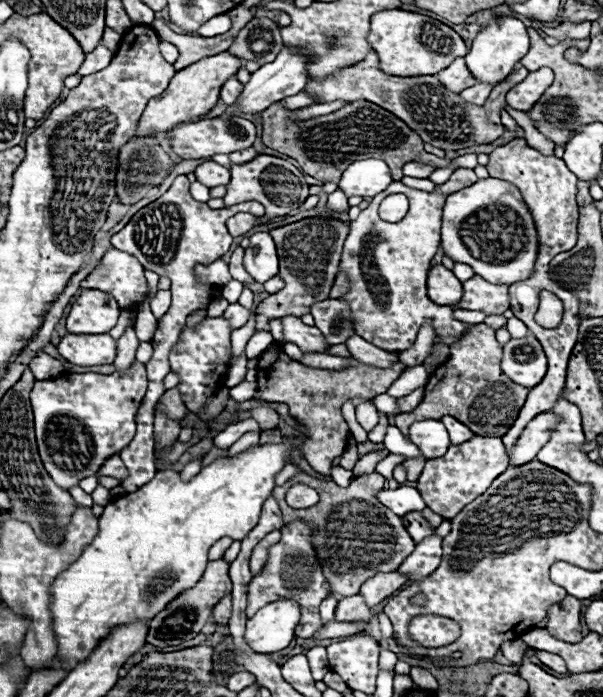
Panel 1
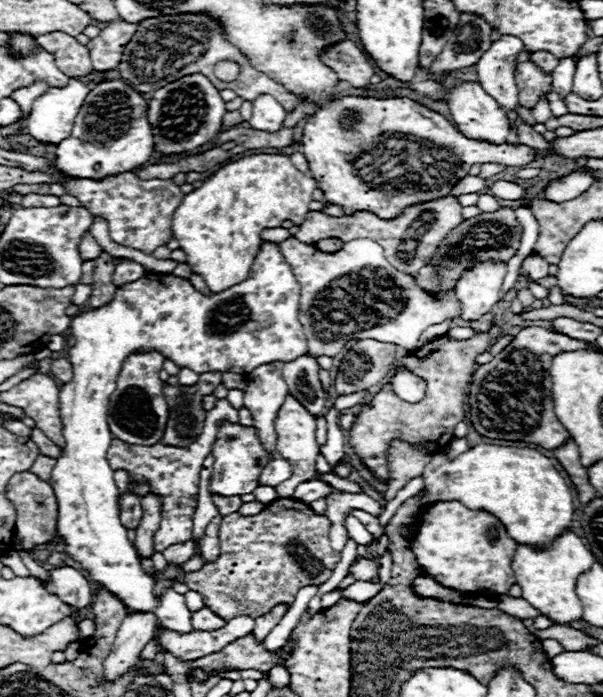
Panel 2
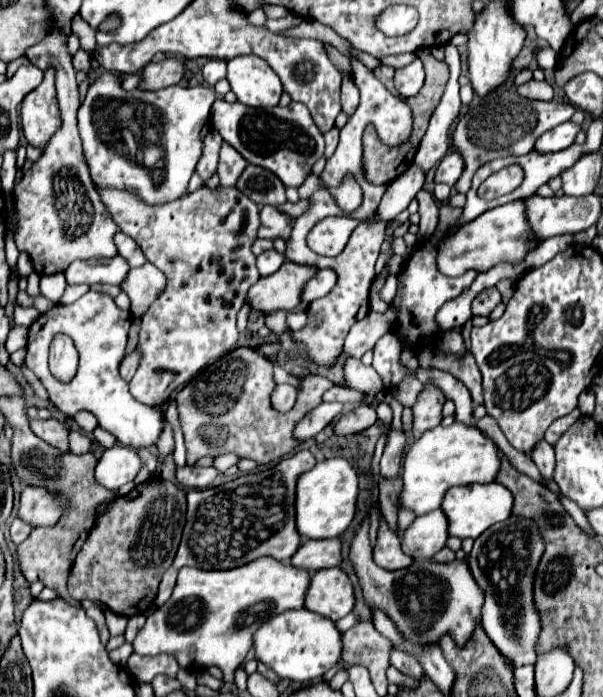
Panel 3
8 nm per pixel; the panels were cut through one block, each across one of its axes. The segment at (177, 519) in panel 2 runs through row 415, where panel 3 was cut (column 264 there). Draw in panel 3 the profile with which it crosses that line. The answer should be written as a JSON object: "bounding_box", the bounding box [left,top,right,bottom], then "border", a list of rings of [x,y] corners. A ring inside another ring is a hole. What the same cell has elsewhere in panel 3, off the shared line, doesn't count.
{"bounding_box":[258,206,292,240],"border":[[[264,206],[264,210],[260,210],[258,238],[272,240],[276,236],[282,236],[284,240],[288,240],[290,230],[292,230],[292,218],[286,218],[274,206]]]}

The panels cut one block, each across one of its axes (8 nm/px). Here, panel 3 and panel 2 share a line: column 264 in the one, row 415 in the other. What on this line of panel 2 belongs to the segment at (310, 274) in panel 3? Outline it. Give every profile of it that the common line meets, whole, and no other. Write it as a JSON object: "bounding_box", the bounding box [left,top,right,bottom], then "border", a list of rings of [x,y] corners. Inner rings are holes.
{"bounding_box":[274,394,320,498],"border":[[[286,394],[286,400],[276,416],[276,432],[278,432],[278,440],[280,440],[278,452],[290,462],[292,476],[288,480],[284,480],[284,484],[278,484],[274,490],[278,496],[292,498],[298,484],[308,482],[316,476],[316,456],[320,454],[320,444],[316,442],[316,418],[292,394]]]}

